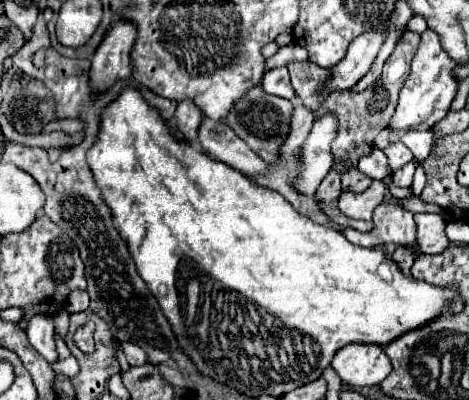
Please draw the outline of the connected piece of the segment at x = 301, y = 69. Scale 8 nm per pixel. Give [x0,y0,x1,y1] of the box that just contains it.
[287,62,325,110]

